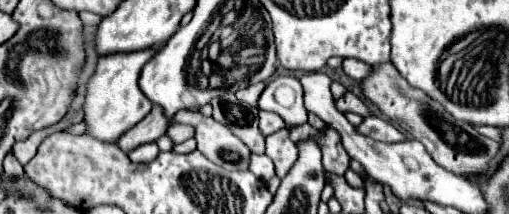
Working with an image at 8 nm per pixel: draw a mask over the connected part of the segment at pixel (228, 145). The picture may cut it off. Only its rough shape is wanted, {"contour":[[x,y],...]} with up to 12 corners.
{"contour":[[180,110],[198,150],[228,170],[248,170],[250,150],[214,118]]}

